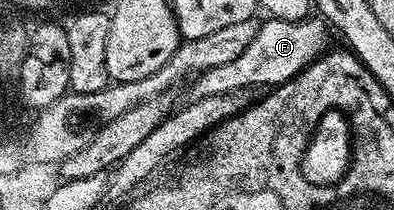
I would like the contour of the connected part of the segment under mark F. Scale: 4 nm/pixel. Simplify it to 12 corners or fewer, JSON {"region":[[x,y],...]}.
{"region":[[321,17],[266,18],[188,98],[272,89],[330,50]]}

